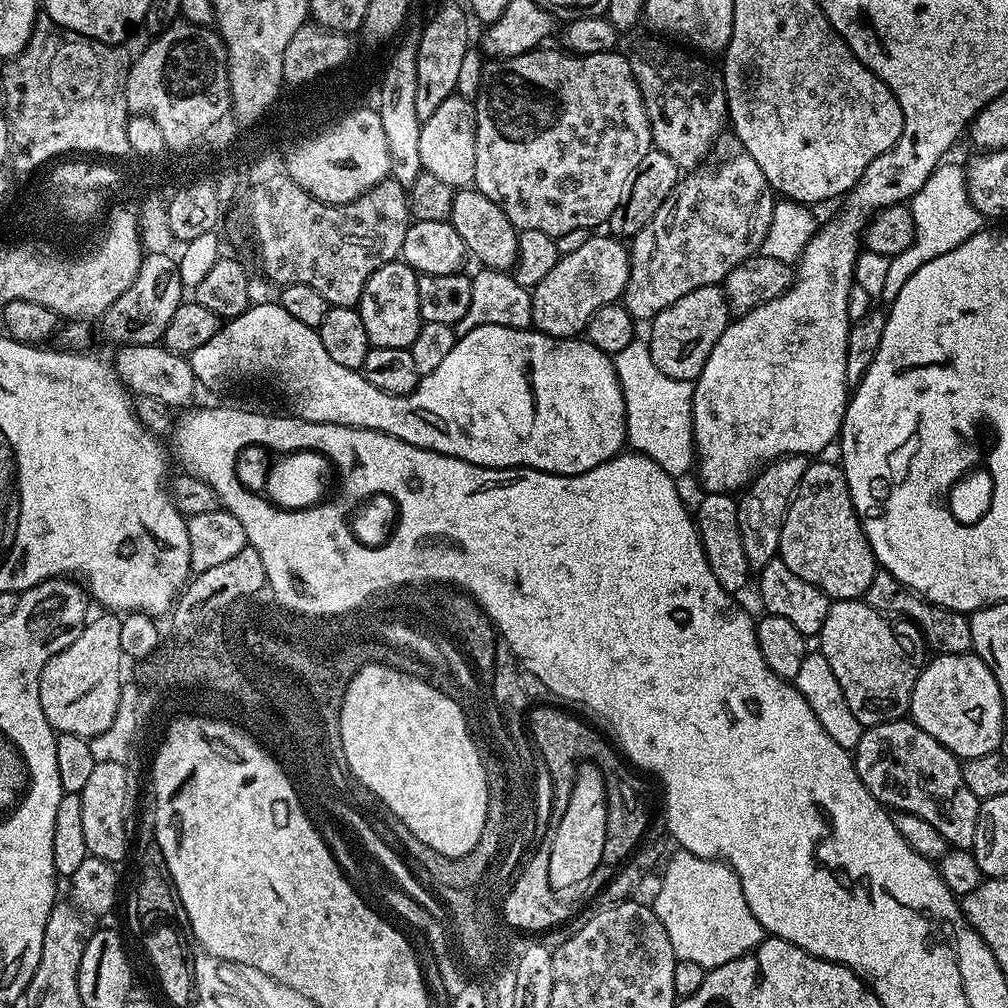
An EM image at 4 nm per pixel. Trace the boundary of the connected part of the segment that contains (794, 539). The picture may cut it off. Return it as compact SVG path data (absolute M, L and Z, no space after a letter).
M819 460L809 463L789 502L778 558L832 600L859 600L876 573L876 555L856 517L844 469L839 463Z

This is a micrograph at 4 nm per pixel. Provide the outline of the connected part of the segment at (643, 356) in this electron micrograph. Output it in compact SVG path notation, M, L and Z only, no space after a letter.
M637 338L626 346L625 350L613 357L616 376L619 379L619 386L623 392L624 406L627 416L627 434L625 436L627 445L636 452L650 457L662 466L662 470L673 478L681 478L695 461L695 444L692 440L692 410L693 390L695 385L691 380L670 378L658 366L650 356L647 341Z

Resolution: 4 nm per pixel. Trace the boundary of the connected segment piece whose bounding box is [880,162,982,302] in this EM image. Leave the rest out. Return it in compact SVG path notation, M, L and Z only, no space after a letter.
M942 162L926 178L922 190L918 190L912 195L910 207L914 218L914 242L902 254L891 257L887 261L888 269L884 272L884 285L880 288L880 296L884 302L890 302L906 286L906 278L918 270L918 266L926 266L934 258L962 246L966 238L970 238L974 233L981 231L982 217L980 211L970 202L968 193L968 177L965 169L956 164Z

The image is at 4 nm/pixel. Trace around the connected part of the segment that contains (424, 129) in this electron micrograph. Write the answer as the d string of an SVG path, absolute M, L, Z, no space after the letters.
M453 94L450 98L446 98L442 102L442 106L438 106L438 110L434 110L434 114L430 114L430 118L422 121L420 126L420 137L418 138L418 154L422 157L422 169L425 172L434 174L435 177L446 182L446 186L450 186L454 190L469 187L474 181L474 138L476 137L476 105L468 97L468 99L460 96L461 94Z

